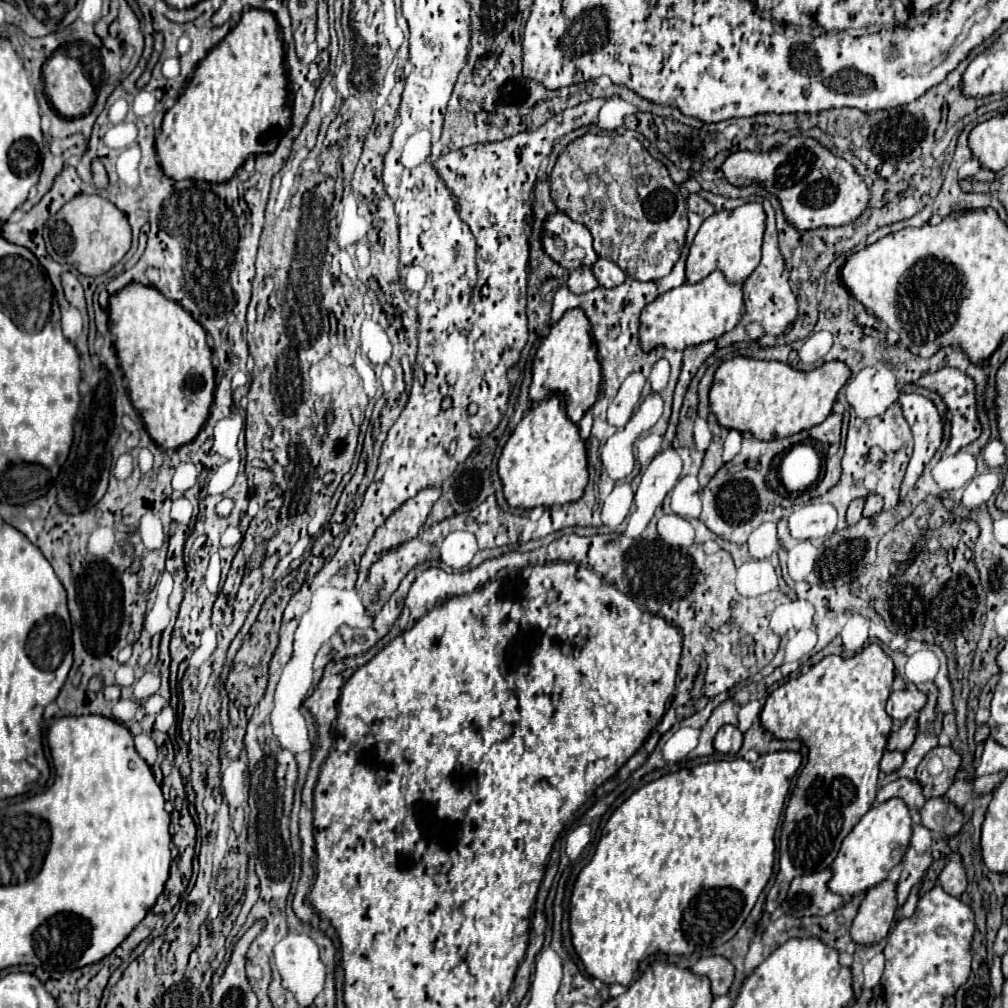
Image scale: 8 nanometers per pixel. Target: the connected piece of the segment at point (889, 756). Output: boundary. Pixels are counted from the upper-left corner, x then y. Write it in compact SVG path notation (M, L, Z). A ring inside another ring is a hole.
M885 751L883 759L879 763L883 773L893 773L903 765L903 753L901 751Z

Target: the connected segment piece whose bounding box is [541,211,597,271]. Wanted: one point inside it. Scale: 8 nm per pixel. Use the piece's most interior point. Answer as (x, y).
(558, 227)

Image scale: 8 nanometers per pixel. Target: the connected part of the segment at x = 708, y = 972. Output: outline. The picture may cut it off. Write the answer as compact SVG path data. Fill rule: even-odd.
M711 955L711 957L703 957L699 959L693 967L691 973L695 975L705 975L711 981L711 993L713 995L725 995L733 983L733 965L719 955Z

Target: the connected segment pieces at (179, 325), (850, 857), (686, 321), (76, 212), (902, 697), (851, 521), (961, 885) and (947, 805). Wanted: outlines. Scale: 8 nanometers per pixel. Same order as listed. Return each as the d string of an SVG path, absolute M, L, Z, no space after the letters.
M127 285L109 297L109 333L113 337L117 361L127 379L129 399L139 411L139 417L149 437L161 449L179 449L191 443L209 417L215 391L213 353L205 343L203 327L175 301L169 301L153 287Z
M889 799L881 805L871 807L859 823L853 827L853 831L845 837L833 865L833 877L829 881L829 891L841 895L841 897L851 897L855 893L867 891L875 887L877 883L885 881L889 871L901 861L909 847L909 837L911 837L911 817L909 809L901 799Z
M713 271L699 283L683 283L663 295L659 295L653 303L645 305L641 311L639 325L639 343L645 353L663 345L667 349L685 349L699 343L707 343L711 339L721 337L731 331L743 317L745 303L741 285L727 283L721 271Z
M79 193L61 207L57 217L71 227L73 237L73 249L65 253L63 259L83 275L103 275L115 263L119 263L131 247L131 227L125 213L99 195Z
M903 689L903 691L893 691L889 701L887 701L887 715L893 721L903 723L909 715L919 713L921 707L925 705L925 695L919 689Z
M857 499L857 501L853 501L853 503L849 505L849 509L847 509L847 517L845 517L847 525L855 525L855 523L861 519L863 503L865 503L865 499Z
M951 853L949 863L945 865L945 869L939 875L939 883L941 883L943 891L953 897L961 897L961 893L965 891L965 887L967 887L965 869L963 869L961 857L957 853Z
M935 797L935 799L927 799L925 805L921 807L921 825L925 825L927 829L945 835L957 835L965 823L965 817L961 811L955 809L955 805L947 799L947 797Z

